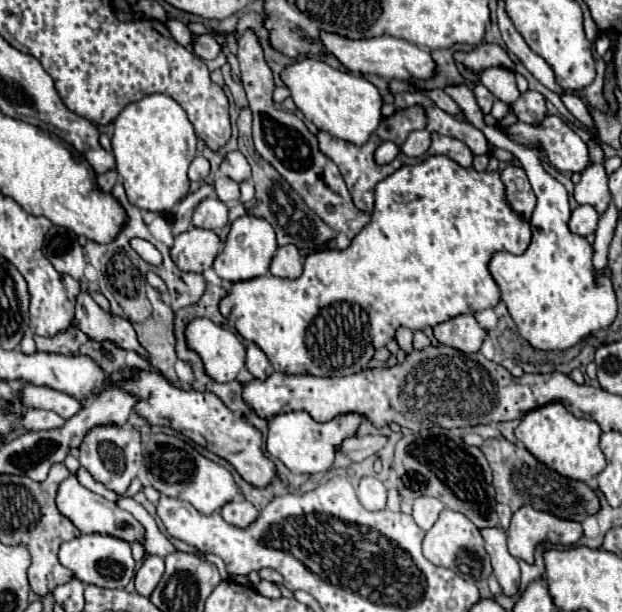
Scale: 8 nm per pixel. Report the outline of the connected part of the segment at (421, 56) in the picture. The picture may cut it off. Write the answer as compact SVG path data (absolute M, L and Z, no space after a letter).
M321 33L321 43L327 47L331 55L335 55L353 73L373 73L385 79L399 79L399 81L409 81L409 79L427 81L427 79L433 79L435 67L437 67L429 49L425 51L405 39L397 39L391 35L353 41L333 33Z

